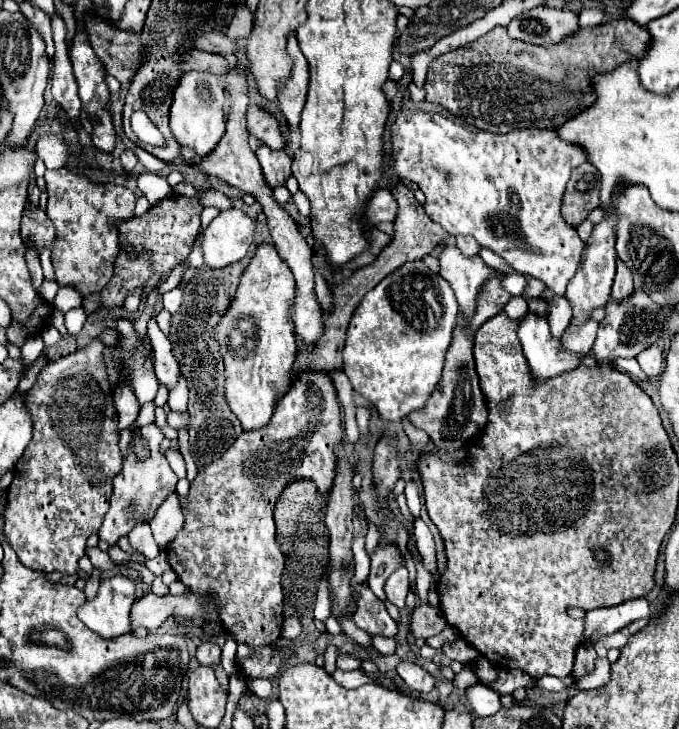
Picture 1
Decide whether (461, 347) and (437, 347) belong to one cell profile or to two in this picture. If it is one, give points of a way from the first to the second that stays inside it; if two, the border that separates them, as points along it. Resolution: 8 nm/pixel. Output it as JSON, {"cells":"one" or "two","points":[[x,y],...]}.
{"cells":"two","points":[[407,418],[413,411],[425,408],[429,397],[431,397],[437,385],[441,382],[445,357],[453,342],[453,331],[455,330],[459,313]]}

